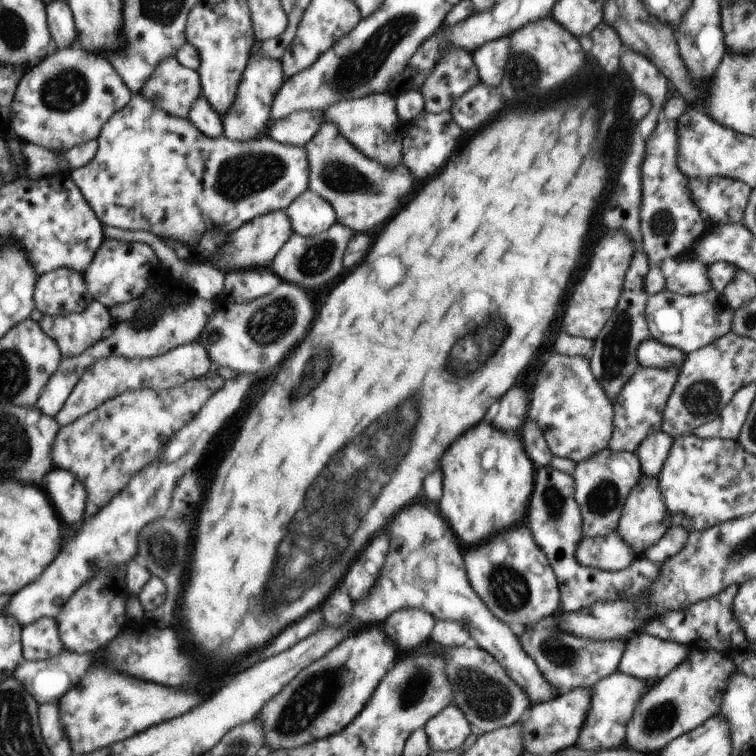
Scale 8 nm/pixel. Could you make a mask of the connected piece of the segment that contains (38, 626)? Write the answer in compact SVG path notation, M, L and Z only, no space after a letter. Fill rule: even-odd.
M54 618L38 619L23 627L22 644L23 658L32 662L48 660L66 651Z

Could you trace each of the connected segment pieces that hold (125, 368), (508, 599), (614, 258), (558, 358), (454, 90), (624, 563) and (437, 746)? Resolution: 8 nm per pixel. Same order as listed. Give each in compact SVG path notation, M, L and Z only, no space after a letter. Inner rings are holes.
M198 341L183 344L166 354L146 359L108 356L106 359L96 360L96 363L92 364L92 367L89 367L83 373L78 386L71 392L70 398L67 399L55 419L59 421L60 427L68 426L68 424L76 422L78 418L82 418L91 410L102 406L104 402L123 392L143 388L168 390L174 387L181 387L189 380L204 376L213 367L214 364L211 362L208 352L204 350L204 346Z
M525 521L510 530L498 532L480 548L472 548L466 556L465 569L471 589L480 596L488 610L515 631L526 624L536 624L560 609L558 581L546 554L536 546Z
M624 232L608 234L600 240L584 278L578 282L578 286L568 302L568 308L564 314L566 333L570 336L595 340L608 319L614 314L623 291L626 271L632 264L632 256L634 256L634 246L632 246L632 240Z
M560 353L552 354L548 358L548 362L542 366L538 382L532 390L532 400L528 404L527 418L538 424L538 428L542 430L553 456L568 458L576 464L591 459L594 454L602 452L610 442L614 430L614 422L612 422L614 418L613 402L606 398L604 388L596 382L588 359L569 357Z
M446 48L434 72L418 90L424 98L424 109L438 114L452 111L455 100L478 83L478 70L470 52Z
M617 530L608 536L583 537L576 546L576 560L582 566L606 572L622 570L632 564L634 558L634 550L622 540Z
M450 704L428 720L424 732L432 750L455 750L464 744L474 729L456 704Z

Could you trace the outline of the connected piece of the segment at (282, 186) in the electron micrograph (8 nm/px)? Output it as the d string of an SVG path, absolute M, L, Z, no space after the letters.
M139 93L114 115L100 131L96 156L90 164L68 174L103 226L150 232L164 240L196 246L200 236L212 228L234 232L254 217L285 211L295 198L308 190L306 147L280 144L272 138L234 142L228 138L206 138L188 118L172 116L156 108Z

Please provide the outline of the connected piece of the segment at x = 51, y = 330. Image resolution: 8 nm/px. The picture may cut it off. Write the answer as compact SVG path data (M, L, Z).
M93 300L82 312L68 316L43 315L39 323L59 345L63 356L72 358L105 337L104 332L110 328L110 312L108 307Z

